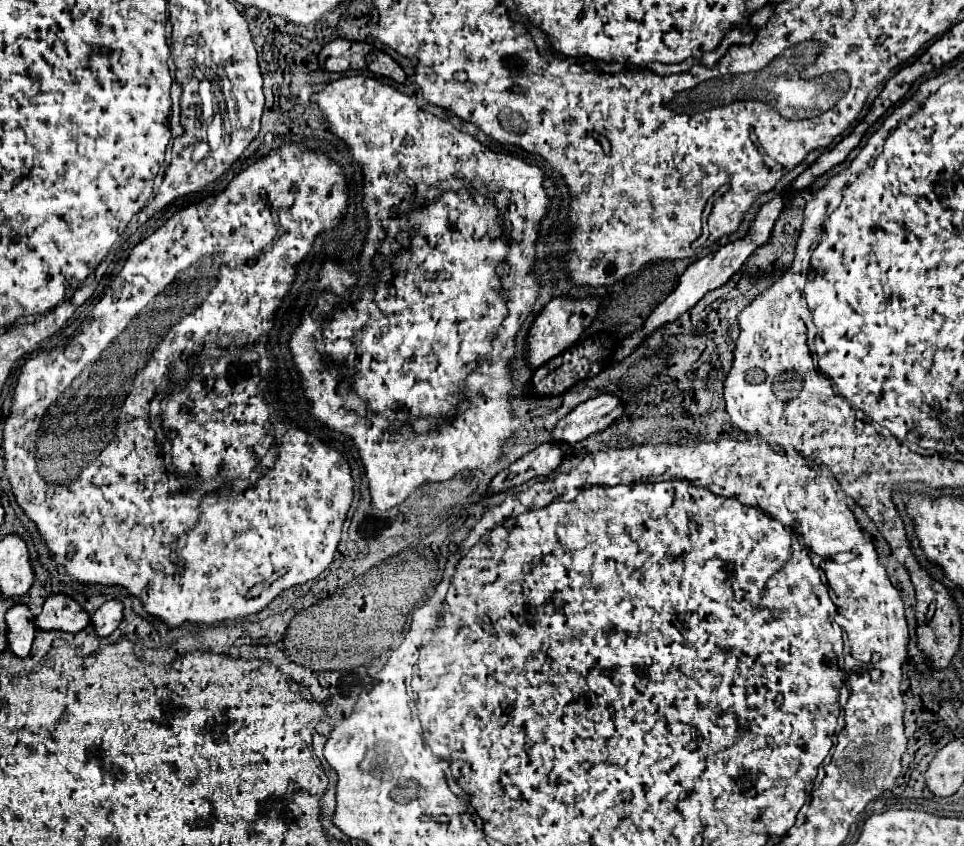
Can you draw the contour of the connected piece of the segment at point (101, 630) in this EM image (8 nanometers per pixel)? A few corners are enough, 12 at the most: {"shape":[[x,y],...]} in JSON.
{"shape":[[108,600],[92,614],[98,636],[110,636],[124,618],[124,604]]}

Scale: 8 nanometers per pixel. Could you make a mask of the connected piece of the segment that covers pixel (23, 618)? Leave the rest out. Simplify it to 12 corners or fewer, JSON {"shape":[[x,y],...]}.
{"shape":[[16,602],[6,612],[8,642],[16,656],[30,654],[34,612]]}

